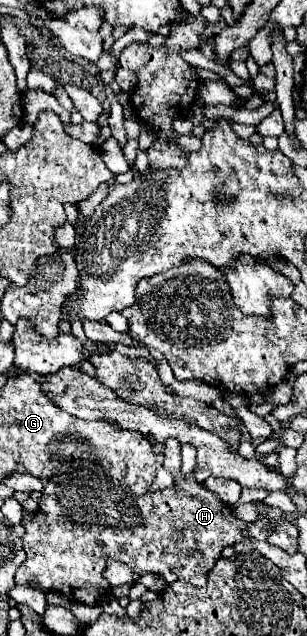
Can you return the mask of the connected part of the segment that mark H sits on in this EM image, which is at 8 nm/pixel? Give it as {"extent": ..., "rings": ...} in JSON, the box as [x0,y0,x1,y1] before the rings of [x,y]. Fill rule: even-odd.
{"extent":[16,439,248,607],"rings":[[[176,439],[166,441],[164,457],[163,467],[172,472],[176,483],[158,493],[134,495],[130,487],[124,487],[120,481],[94,481],[86,471],[52,477],[42,495],[40,509],[30,515],[30,521],[22,521],[26,529],[26,535],[22,537],[26,561],[16,571],[16,585],[34,583],[46,593],[58,591],[70,601],[94,607],[104,595],[110,595],[110,585],[104,583],[102,577],[102,559],[112,557],[120,563],[126,563],[136,581],[144,573],[154,573],[166,583],[184,579],[196,587],[202,587],[208,571],[212,571],[216,561],[222,557],[222,549],[238,543],[244,537],[242,531],[248,527],[248,523],[234,517],[232,507],[222,503],[204,485],[200,487],[192,477],[188,481],[184,479],[180,473],[180,443]]]}

